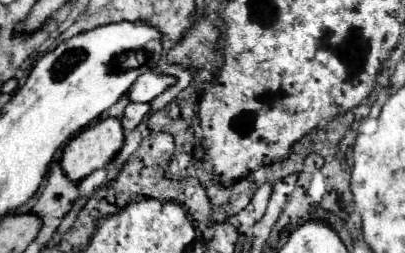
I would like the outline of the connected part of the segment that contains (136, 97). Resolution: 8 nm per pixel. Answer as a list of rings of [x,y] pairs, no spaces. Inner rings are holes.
[[[149,70],[135,80],[127,96],[131,102],[151,102],[155,96],[159,96],[161,92],[165,92],[165,88],[173,84],[177,84],[177,76]]]

